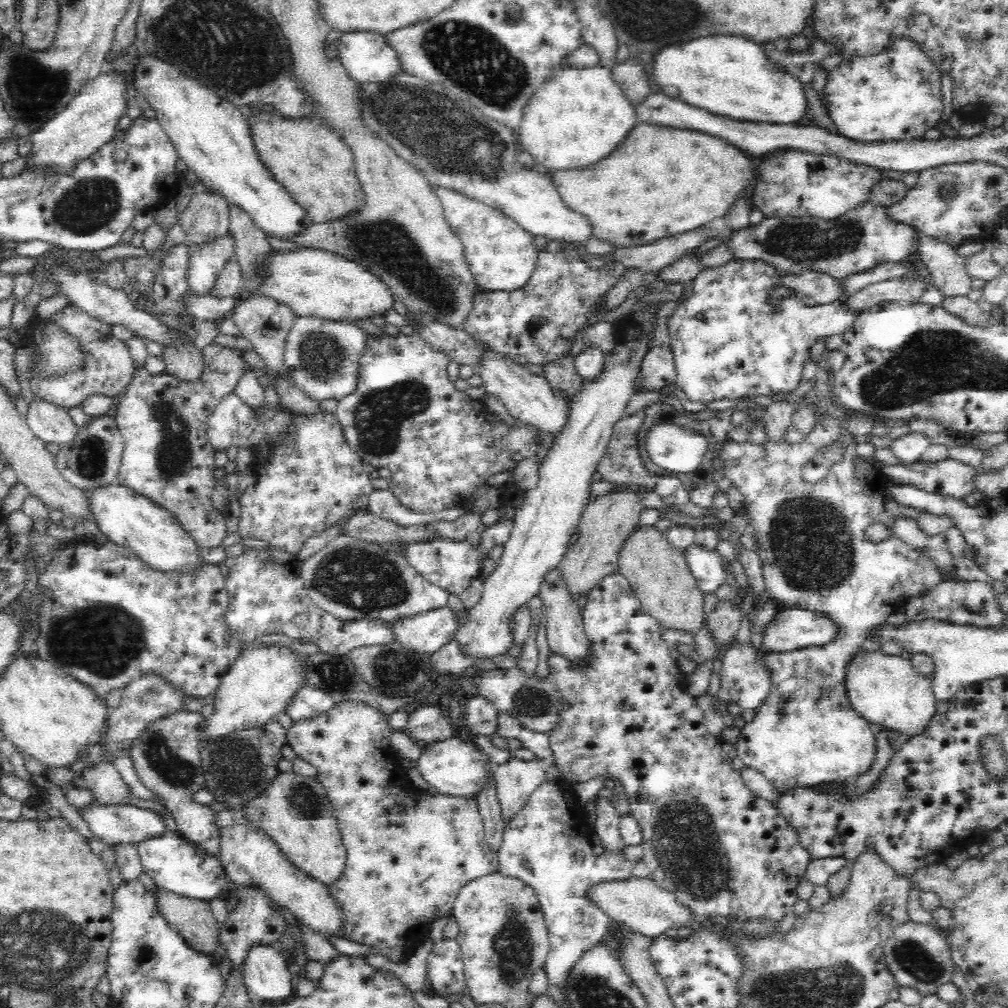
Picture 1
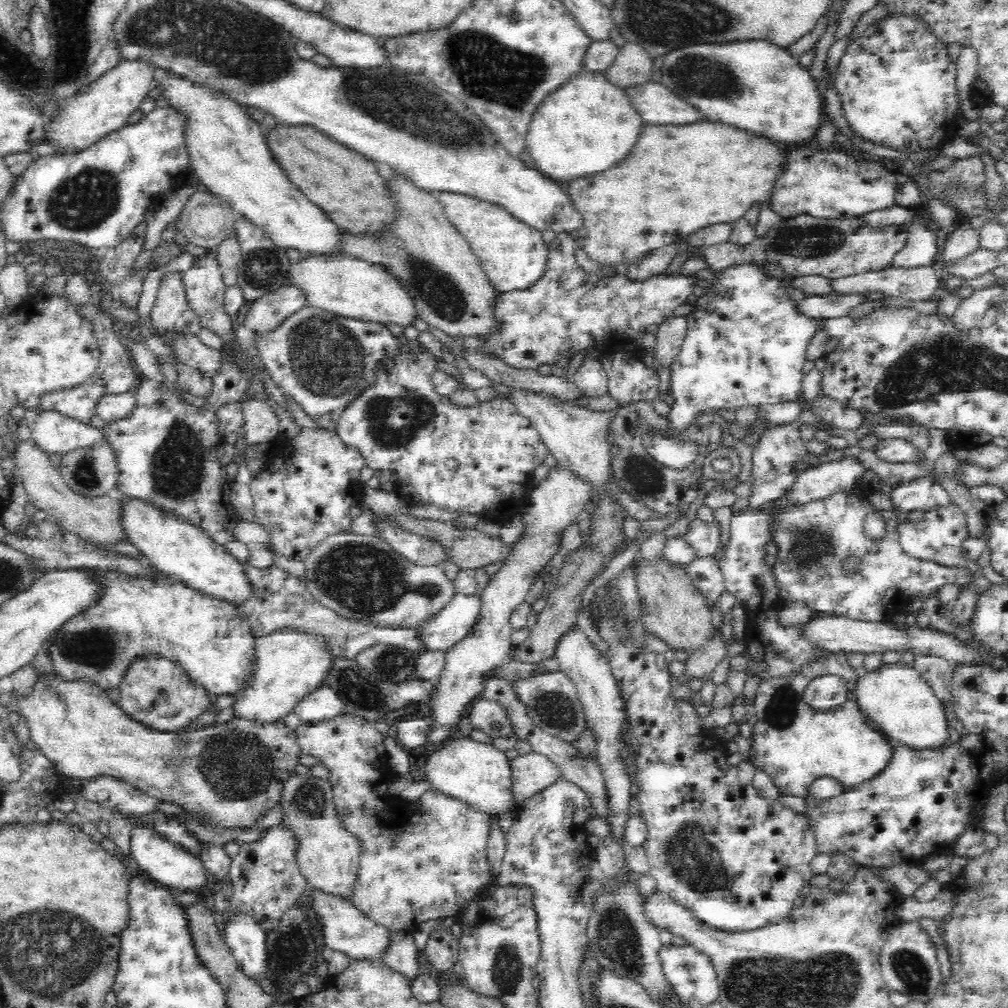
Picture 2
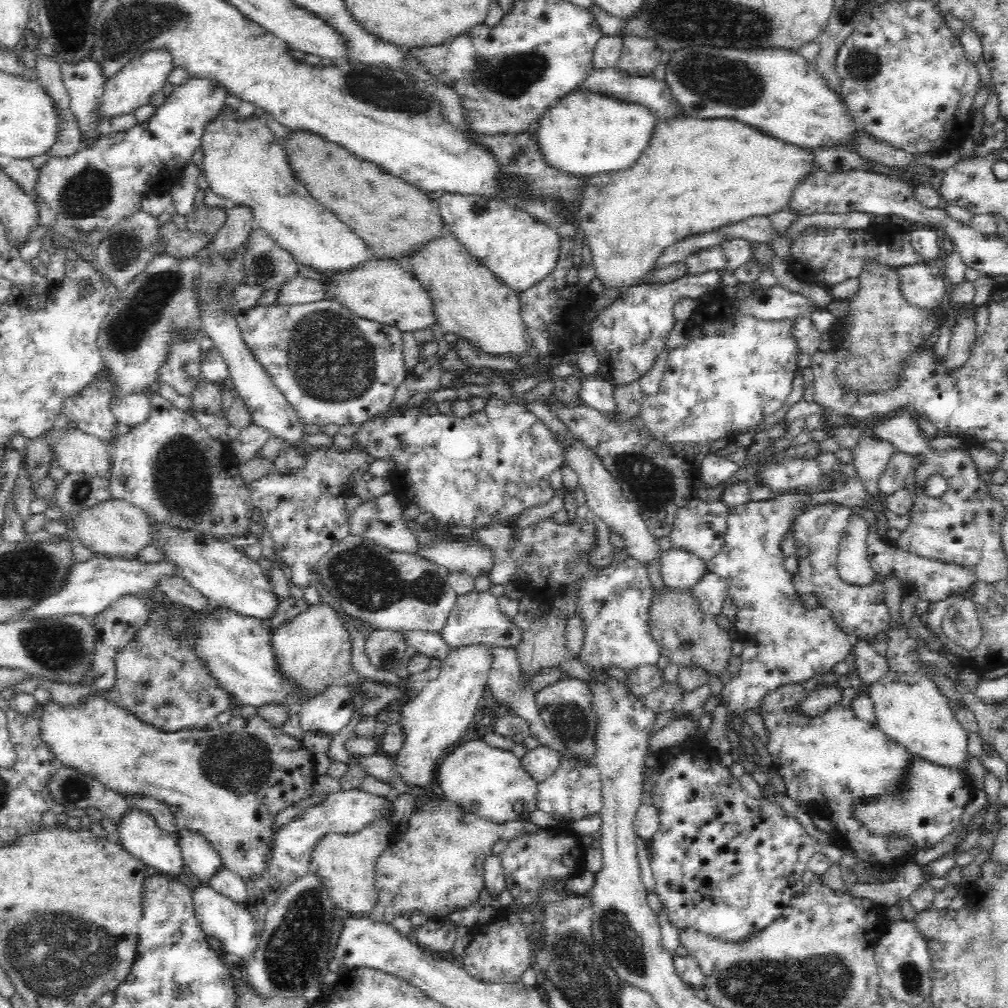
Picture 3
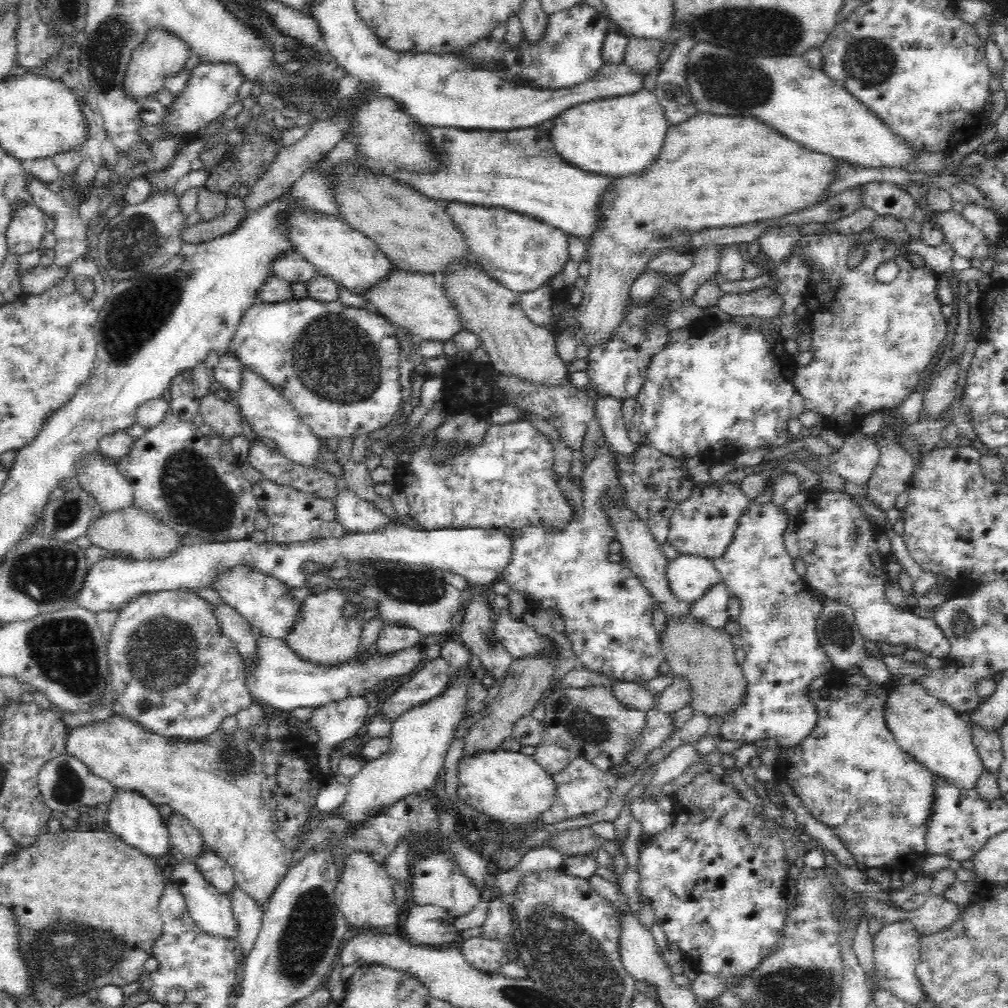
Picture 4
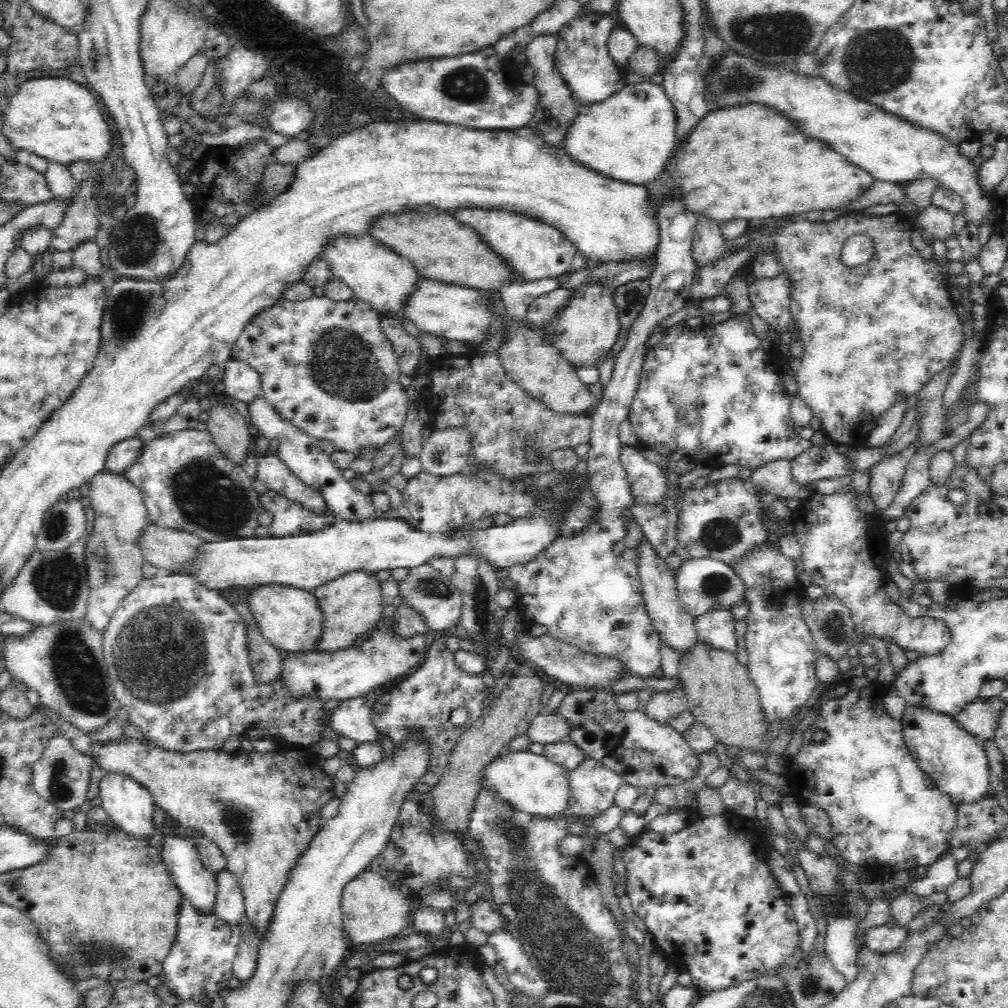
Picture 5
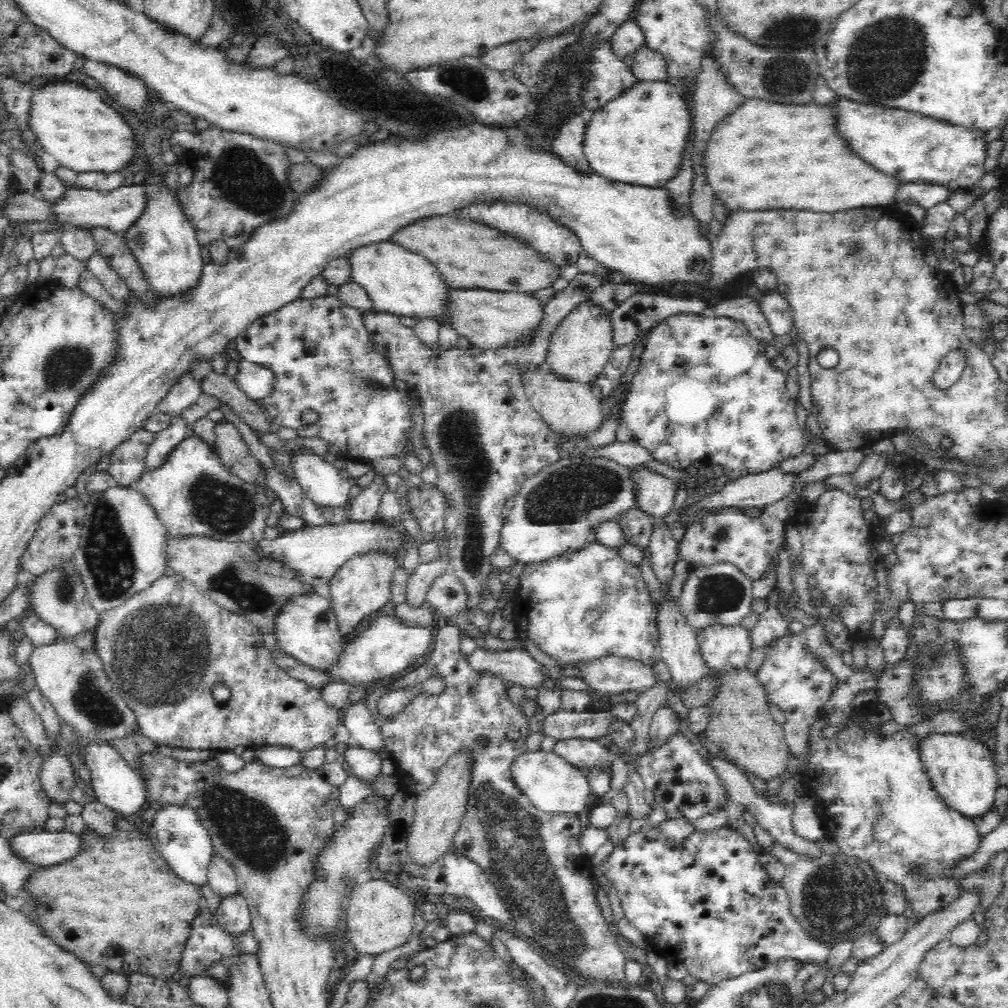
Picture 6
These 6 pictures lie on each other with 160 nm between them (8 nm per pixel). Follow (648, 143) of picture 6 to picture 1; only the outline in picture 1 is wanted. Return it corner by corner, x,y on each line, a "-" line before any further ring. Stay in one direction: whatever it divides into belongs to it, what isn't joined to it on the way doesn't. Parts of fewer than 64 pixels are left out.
600,66
588,69
567,69
554,72
546,84
540,86
527,108
518,128
520,145
533,158
536,168
546,170
545,174
568,172
578,168
590,168
614,152
622,140
629,136
636,122
635,105
624,95
623,90
614,82
611,69

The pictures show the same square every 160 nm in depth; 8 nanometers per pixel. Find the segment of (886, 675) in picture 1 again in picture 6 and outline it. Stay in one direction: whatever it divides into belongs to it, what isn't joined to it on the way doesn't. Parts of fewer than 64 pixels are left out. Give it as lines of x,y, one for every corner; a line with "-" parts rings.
936,734
920,741
920,759
933,789
943,798
944,804
966,818
978,818
992,811
998,790
997,770
993,754
970,736

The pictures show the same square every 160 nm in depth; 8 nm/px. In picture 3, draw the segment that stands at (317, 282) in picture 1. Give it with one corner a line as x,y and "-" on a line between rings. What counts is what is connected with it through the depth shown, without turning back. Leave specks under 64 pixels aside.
372,258
348,274
332,274
329,278
329,283
324,285
327,298
336,299
360,318
392,325
402,332
418,332
438,326
430,293
412,271
406,271
396,261

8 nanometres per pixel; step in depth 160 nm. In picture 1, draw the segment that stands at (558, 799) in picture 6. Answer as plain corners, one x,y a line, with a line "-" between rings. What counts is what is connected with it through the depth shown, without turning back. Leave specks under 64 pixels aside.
453,736
448,740
430,743
421,752
417,760
416,768
422,777
436,792
451,797
466,797
476,799
476,796
488,788
495,786
495,764
492,763
492,755
480,749
477,744
471,744
462,740
459,736

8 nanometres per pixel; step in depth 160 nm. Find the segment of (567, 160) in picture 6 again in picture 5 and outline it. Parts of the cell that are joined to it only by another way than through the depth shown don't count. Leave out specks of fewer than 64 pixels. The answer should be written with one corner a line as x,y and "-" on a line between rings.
556,35
538,36
524,49
527,60
530,62
532,70
534,70
534,82
532,85
536,89
538,100
534,116
528,122
527,128
540,136
548,145
564,149
570,128
574,125
574,120
579,116
580,106
576,104
575,99
572,99
572,91
570,91
568,83
564,81
562,73
556,69
556,63
554,63
556,46

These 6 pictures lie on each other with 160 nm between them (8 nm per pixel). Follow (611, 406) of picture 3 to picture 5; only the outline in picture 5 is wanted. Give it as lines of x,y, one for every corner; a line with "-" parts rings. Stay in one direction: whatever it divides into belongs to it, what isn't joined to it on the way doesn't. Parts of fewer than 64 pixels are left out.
629,445
622,446
620,460
634,503
660,506
668,500
668,475
662,467
644,459

